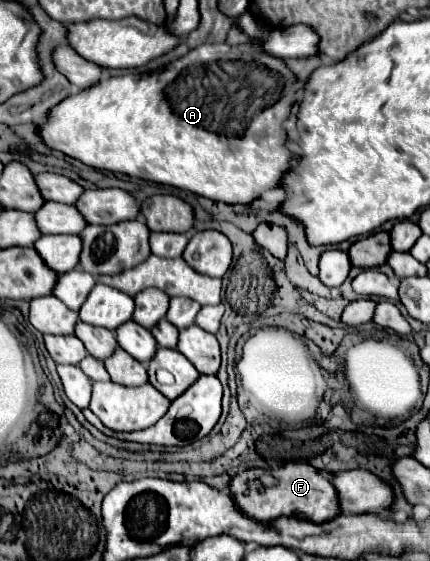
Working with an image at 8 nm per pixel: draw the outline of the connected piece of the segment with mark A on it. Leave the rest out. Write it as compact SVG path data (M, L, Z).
M249 42L251 46L243 46L241 56L239 56L239 46L229 46L229 44L201 44L197 48L193 48L191 52L187 52L185 56L169 62L167 66L149 72L149 74L127 74L127 76L111 76L111 78L103 78L97 84L61 100L61 104L53 106L45 118L45 122L41 122L37 126L39 138L43 140L45 146L49 146L51 150L59 150L69 158L75 158L87 166L99 168L99 170L109 170L109 172L119 172L119 174L127 174L133 178L141 178L141 180L149 180L149 182L157 182L157 184L167 184L167 186L175 186L181 190L189 190L193 194L211 198L211 200L219 200L219 202L227 202L227 204L249 204L257 194L261 194L263 190L271 190L277 188L277 182L281 180L281 172L289 170L289 160L291 160L291 152L285 148L287 142L287 130L283 128L283 122L287 120L287 116L291 114L291 106L299 100L301 96L301 80L297 76L291 74L291 70L275 56L269 56L259 44Z

